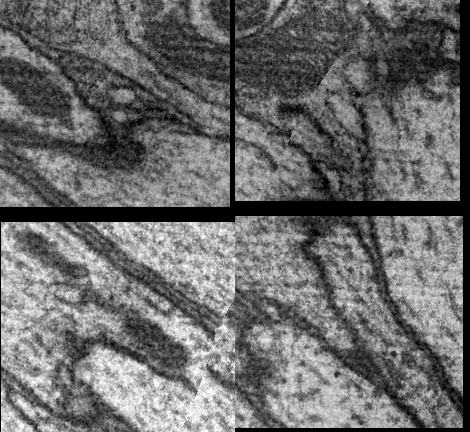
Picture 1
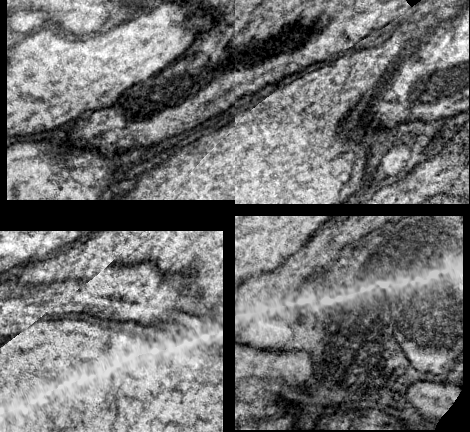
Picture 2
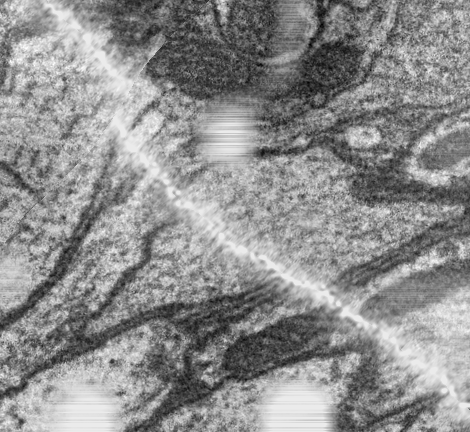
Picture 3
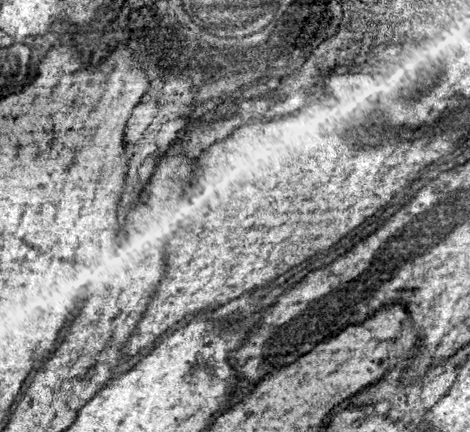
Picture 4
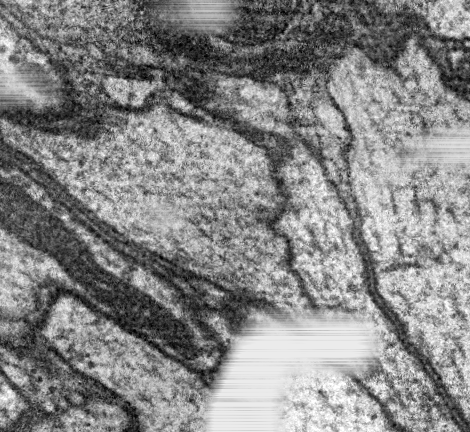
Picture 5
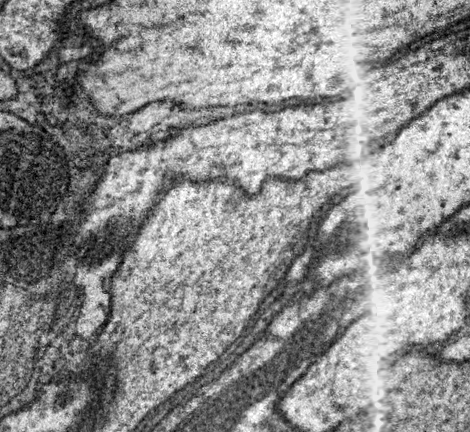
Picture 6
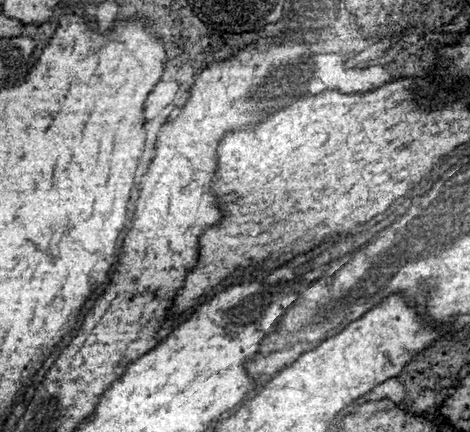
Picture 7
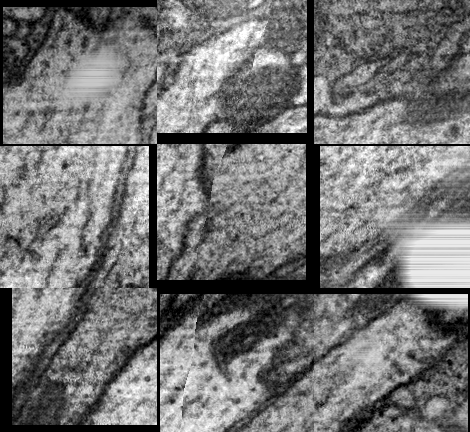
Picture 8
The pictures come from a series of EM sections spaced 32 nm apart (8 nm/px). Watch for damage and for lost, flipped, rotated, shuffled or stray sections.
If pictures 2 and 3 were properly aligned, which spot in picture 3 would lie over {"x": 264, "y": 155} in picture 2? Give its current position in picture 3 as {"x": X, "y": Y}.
{"x": 278, "y": 242}

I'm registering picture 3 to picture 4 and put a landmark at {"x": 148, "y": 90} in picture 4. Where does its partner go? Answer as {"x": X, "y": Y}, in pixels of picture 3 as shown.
{"x": 165, "y": 97}

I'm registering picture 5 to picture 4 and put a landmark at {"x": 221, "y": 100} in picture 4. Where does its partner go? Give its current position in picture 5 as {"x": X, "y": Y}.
{"x": 257, "y": 106}

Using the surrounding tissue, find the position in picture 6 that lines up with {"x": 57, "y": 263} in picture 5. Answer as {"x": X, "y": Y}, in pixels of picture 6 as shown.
{"x": 252, "y": 406}

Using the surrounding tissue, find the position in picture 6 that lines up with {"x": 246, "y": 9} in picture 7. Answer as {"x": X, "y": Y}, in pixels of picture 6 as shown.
{"x": 42, "y": 190}

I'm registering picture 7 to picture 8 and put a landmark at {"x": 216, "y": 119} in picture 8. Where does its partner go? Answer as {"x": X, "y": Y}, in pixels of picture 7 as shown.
{"x": 232, "y": 134}

